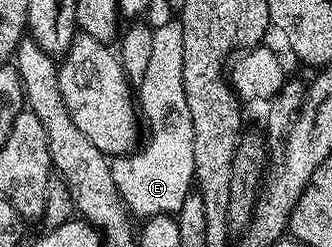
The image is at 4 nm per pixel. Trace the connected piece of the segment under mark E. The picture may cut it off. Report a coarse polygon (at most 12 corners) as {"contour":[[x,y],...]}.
{"contour":[[156,26],[137,85],[146,137],[114,156],[141,219],[178,214],[195,175],[183,26]]}

